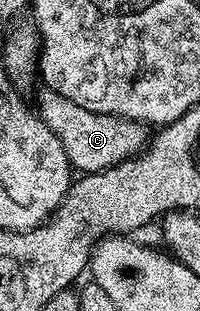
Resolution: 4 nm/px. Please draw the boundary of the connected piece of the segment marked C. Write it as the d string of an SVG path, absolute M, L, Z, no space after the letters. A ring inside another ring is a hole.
M43 86L38 95L37 114L56 133L60 145L64 145L64 153L70 158L71 168L78 173L103 171L120 161L142 154L147 142L147 124L138 123L135 119L121 119L119 115L96 113L92 109L84 109L84 105L76 105L76 101L68 101L51 87Z

